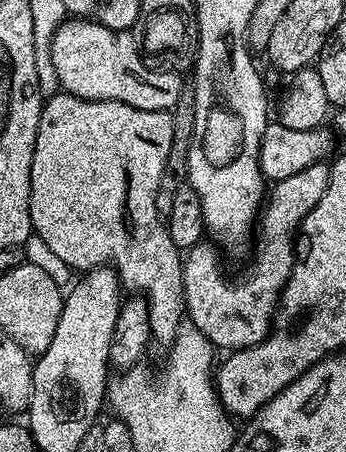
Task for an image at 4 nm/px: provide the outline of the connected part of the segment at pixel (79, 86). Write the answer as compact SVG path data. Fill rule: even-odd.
M70 18L62 23L51 44L52 63L61 91L85 100L124 102L136 106L136 110L170 112L182 97L183 77L151 66L140 51L139 41L130 35L129 31L117 32L90 18Z

